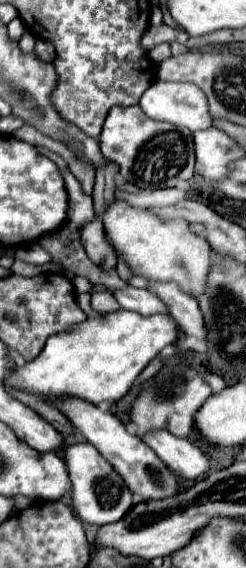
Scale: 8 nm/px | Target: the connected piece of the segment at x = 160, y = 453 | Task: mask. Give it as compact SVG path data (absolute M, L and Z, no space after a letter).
M153 431L147 433L143 441L177 477L197 479L209 469L209 459L189 439L175 437L167 431Z

